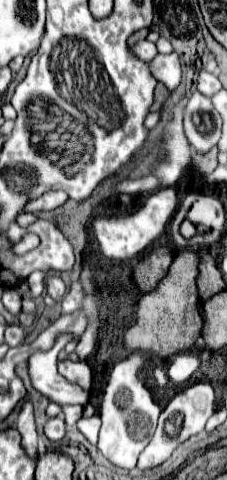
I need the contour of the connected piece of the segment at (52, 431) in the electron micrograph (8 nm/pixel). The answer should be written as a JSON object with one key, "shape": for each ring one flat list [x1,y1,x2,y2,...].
{"shape":[[50,418,44,426,44,434,48,440,58,442,64,438,64,420,62,418]]}

